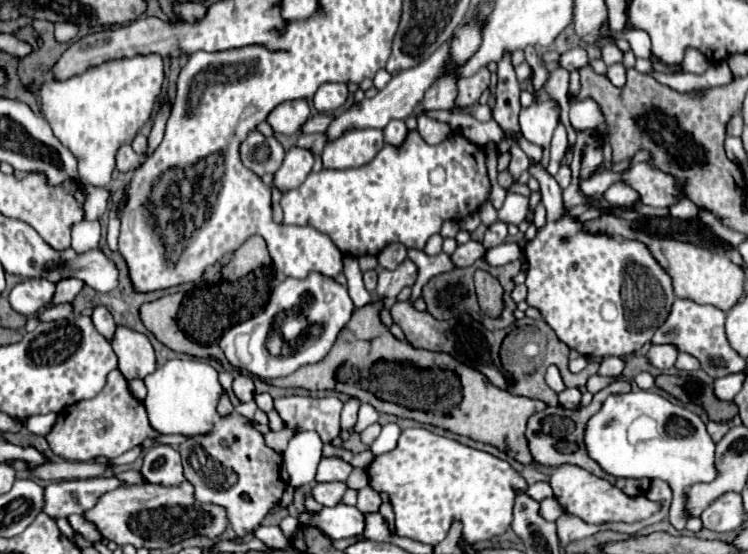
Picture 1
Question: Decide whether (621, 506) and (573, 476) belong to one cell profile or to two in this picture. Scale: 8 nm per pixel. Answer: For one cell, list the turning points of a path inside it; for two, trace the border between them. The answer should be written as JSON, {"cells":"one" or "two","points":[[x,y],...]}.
{"cells":"one","points":[[583,491]]}

